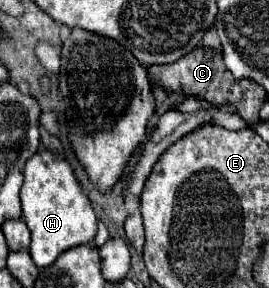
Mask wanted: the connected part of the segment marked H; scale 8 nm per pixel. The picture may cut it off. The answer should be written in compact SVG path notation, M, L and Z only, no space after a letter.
M41 150L25 164L25 184L21 188L21 206L23 220L31 230L31 258L43 268L55 262L59 254L65 250L87 244L95 238L97 232L97 216L93 206L77 182L73 168L67 160L55 156L51 150Z

